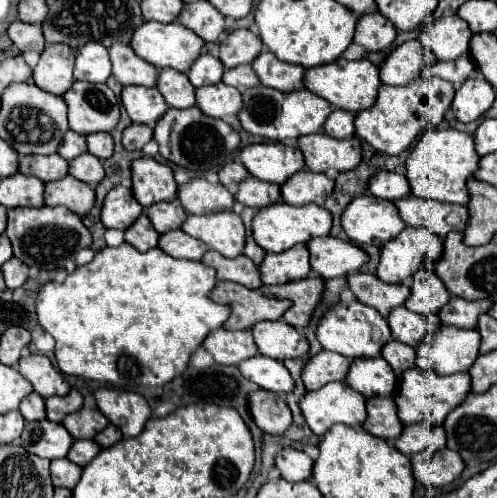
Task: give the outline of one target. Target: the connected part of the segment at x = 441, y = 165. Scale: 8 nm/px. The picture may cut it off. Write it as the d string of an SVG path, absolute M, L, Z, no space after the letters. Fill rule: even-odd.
M447 128L447 130L427 130L415 144L415 148L409 152L405 166L407 166L407 180L411 186L411 192L421 198L433 198L441 202L453 202L453 204L467 204L467 178L473 176L479 164L479 154L475 152L473 136Z

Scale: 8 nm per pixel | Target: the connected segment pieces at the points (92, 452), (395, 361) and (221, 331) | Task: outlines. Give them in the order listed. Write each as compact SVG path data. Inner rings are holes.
M75 440L67 454L67 460L71 460L77 466L85 466L87 462L91 462L97 456L99 450L101 448L93 440Z
M389 340L389 342L383 346L381 356L389 362L389 366L393 368L393 372L395 372L397 376L401 376L403 370L409 370L409 368L417 366L417 364L415 364L417 352L415 352L411 346L407 346L407 344L403 344L403 342L397 342L397 340Z
M217 328L207 334L203 346L217 364L239 364L245 358L257 354L257 346L249 330L243 332L229 332L225 328Z

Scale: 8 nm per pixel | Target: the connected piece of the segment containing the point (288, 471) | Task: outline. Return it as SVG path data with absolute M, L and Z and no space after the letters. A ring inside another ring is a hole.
M285 446L285 448L281 448L277 452L275 466L281 470L281 476L285 480L289 480L289 482L303 482L303 480L311 478L313 460L305 452Z

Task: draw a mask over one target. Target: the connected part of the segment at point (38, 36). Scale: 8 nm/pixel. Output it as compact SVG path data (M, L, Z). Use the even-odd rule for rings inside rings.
M15 20L7 28L7 36L21 52L31 52L31 50L43 52L45 48L45 38L39 24L27 24L27 22Z

